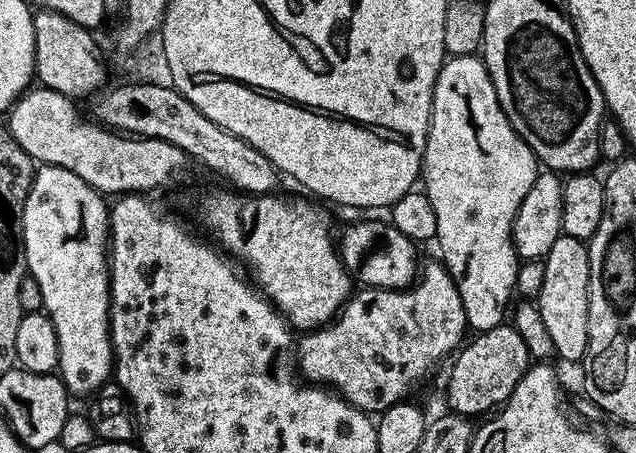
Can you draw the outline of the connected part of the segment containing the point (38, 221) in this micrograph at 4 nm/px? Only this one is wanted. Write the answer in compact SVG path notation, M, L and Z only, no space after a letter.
M43 164L34 173L22 219L26 266L40 286L43 309L54 323L58 338L57 371L75 397L97 393L114 371L108 263L110 208L102 200L103 193L88 186L72 170Z

